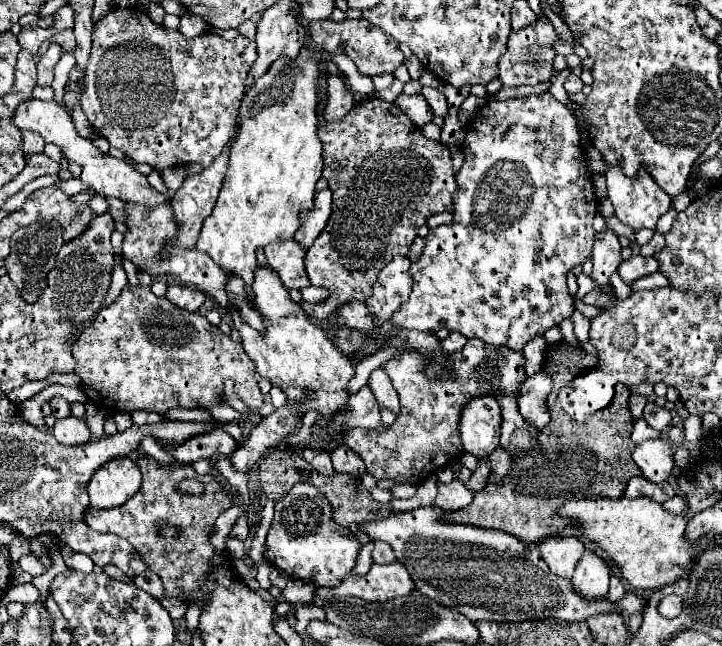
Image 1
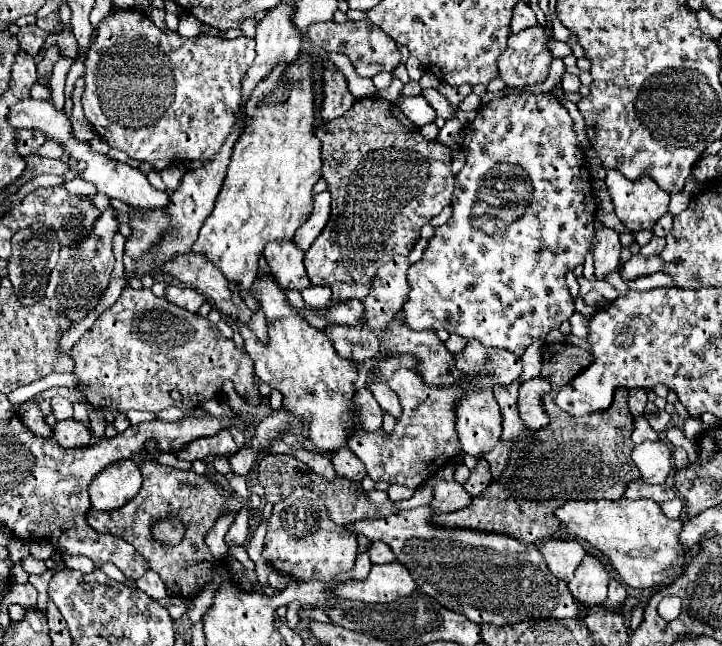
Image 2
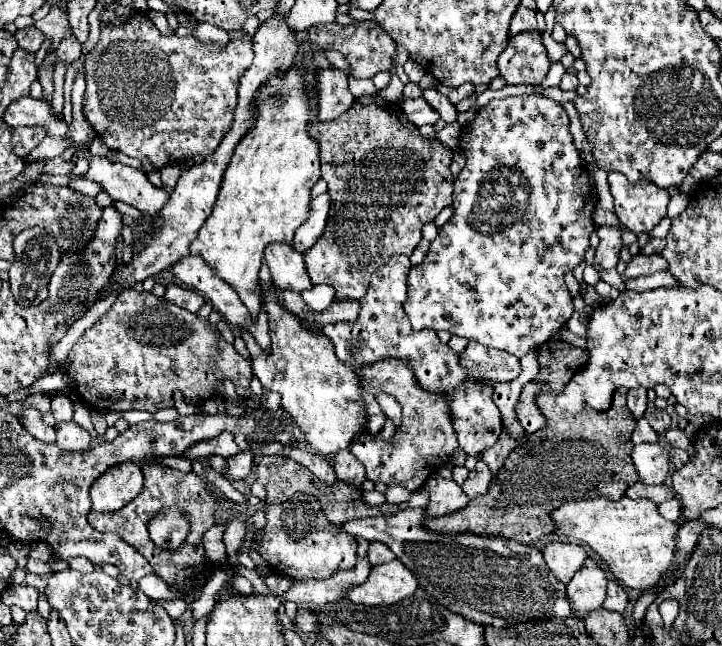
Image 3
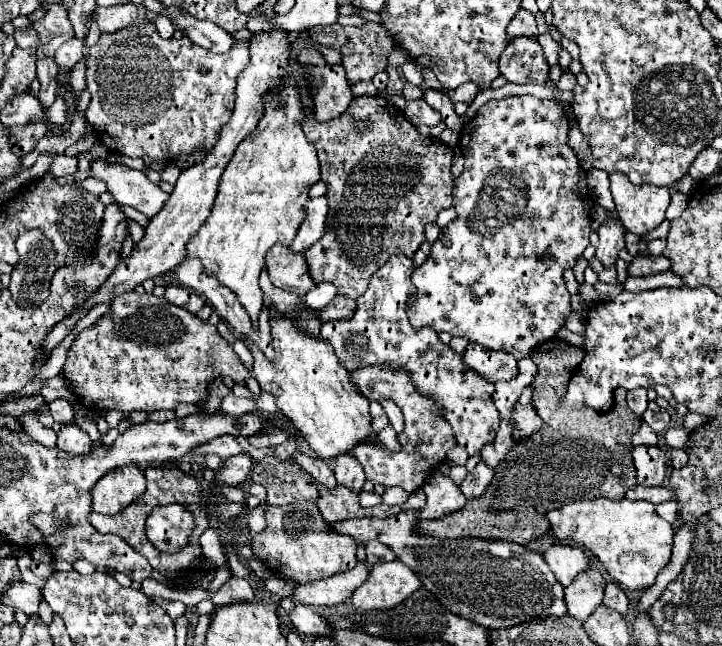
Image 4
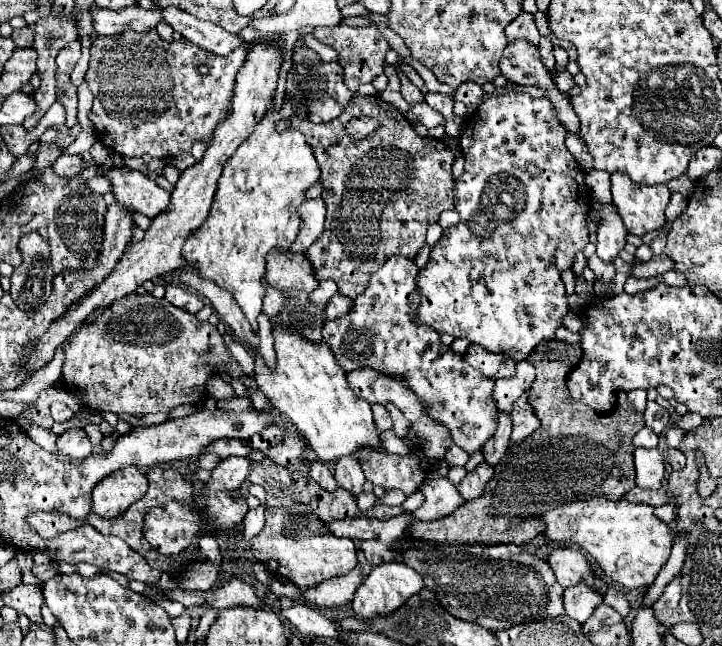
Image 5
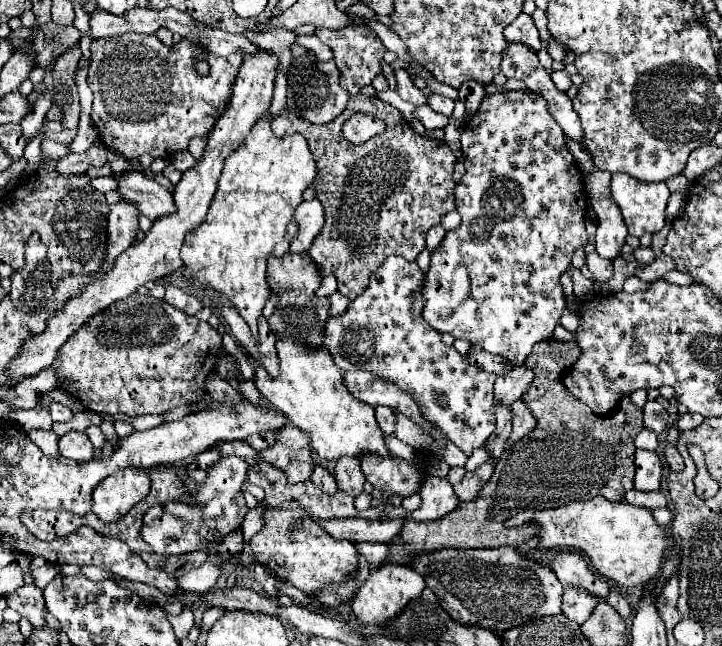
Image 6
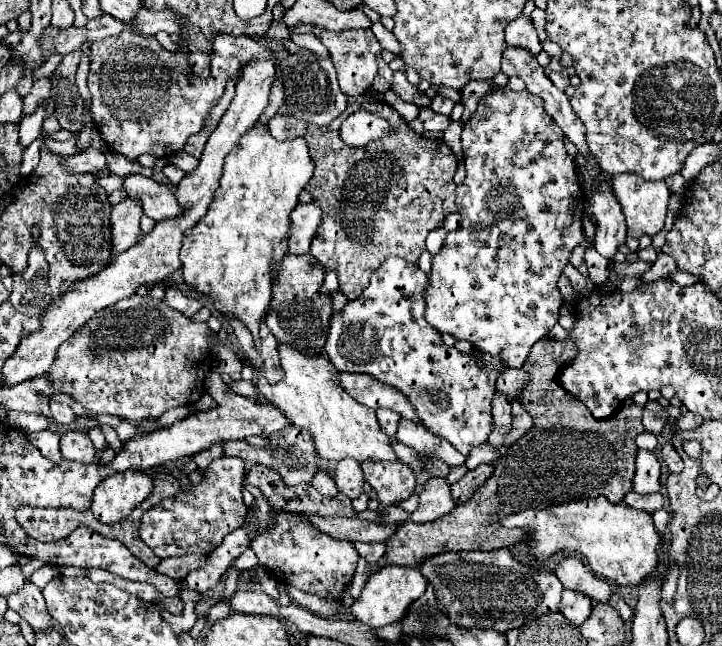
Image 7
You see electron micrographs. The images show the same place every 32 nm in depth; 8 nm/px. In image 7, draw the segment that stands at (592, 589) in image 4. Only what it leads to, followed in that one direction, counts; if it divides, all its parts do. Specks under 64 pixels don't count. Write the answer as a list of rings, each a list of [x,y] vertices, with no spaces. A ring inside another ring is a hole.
[[[564,590],[562,600],[560,600],[560,612],[576,626],[580,626],[592,612],[592,600],[580,592],[574,590]]]

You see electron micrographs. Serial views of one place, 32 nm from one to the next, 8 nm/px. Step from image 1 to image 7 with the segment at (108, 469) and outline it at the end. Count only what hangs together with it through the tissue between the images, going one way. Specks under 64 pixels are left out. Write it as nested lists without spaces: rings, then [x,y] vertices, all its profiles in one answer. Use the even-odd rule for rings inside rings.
[[[142,470],[116,472],[104,478],[92,498],[92,514],[102,524],[126,520],[130,512],[152,494],[152,476]]]

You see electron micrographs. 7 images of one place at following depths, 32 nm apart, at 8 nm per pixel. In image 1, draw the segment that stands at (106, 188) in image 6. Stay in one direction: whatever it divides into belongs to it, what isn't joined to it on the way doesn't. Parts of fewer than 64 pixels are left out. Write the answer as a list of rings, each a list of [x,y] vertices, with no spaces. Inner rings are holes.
[[[72,178],[72,180],[66,180],[66,182],[58,182],[56,186],[60,186],[60,190],[64,190],[68,196],[74,196],[74,194],[92,190],[92,188],[90,188],[88,184],[84,184],[80,178]]]

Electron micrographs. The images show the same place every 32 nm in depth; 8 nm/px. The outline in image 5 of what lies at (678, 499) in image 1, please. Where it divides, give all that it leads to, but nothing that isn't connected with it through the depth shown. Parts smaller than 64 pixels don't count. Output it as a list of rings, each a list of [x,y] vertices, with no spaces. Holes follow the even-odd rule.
[[[664,504],[664,506],[658,506],[658,508],[654,508],[654,516],[656,516],[658,520],[664,520],[666,524],[670,524],[670,522],[674,522],[674,516],[676,516],[676,508],[674,508],[672,504]]]

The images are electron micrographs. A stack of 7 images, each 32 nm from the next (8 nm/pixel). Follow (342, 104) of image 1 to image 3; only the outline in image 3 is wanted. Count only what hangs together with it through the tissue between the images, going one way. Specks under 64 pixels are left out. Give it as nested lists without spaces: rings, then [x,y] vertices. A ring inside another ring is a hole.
[[[318,68],[316,72],[316,92],[318,92],[318,120],[328,122],[344,114],[354,96],[348,90],[348,76],[340,68]]]

